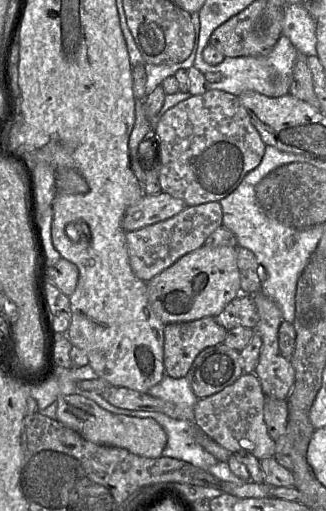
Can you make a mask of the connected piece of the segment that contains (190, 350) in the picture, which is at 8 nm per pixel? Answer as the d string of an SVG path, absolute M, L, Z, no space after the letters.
M215 317L166 324L164 328L164 367L166 374L172 378L186 377L197 355L207 347L224 343L227 331L215 321Z

